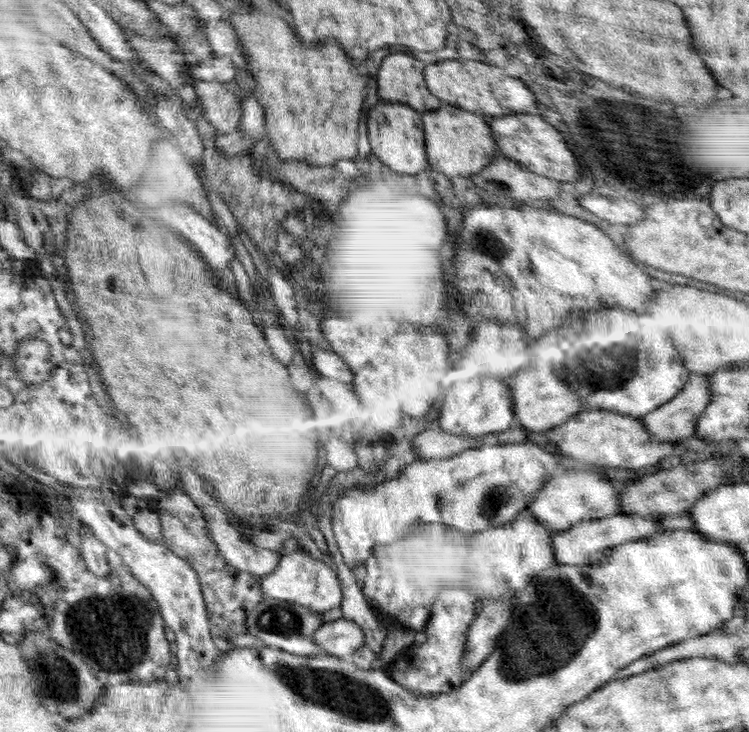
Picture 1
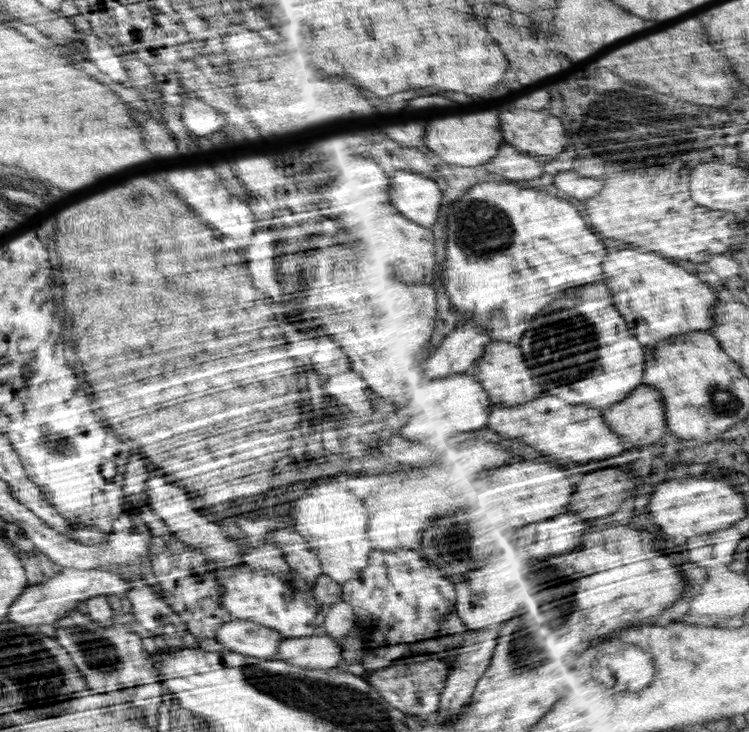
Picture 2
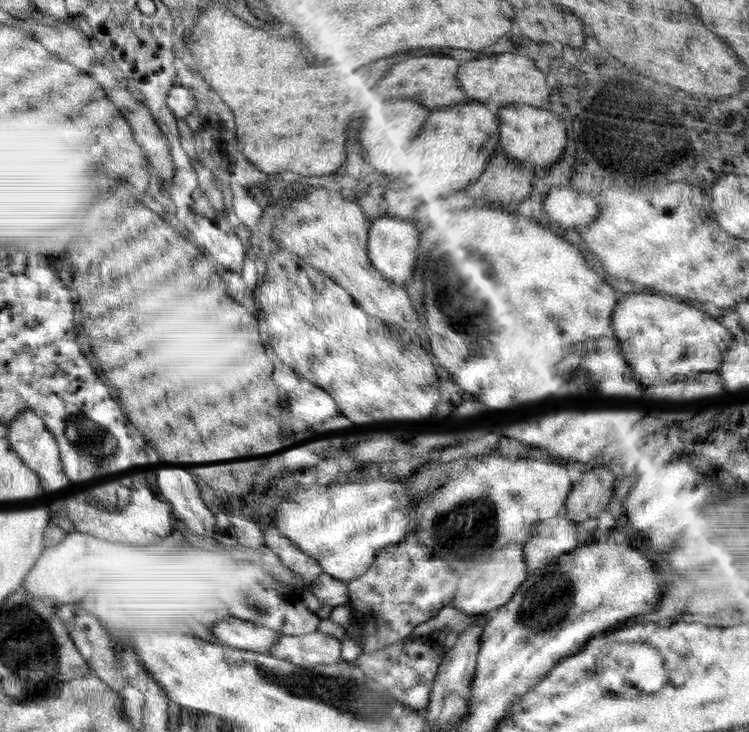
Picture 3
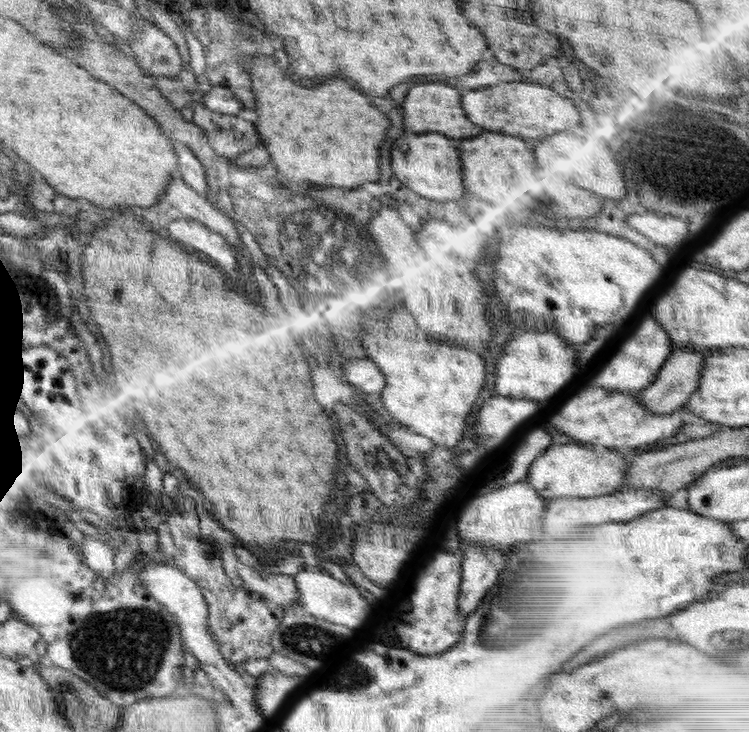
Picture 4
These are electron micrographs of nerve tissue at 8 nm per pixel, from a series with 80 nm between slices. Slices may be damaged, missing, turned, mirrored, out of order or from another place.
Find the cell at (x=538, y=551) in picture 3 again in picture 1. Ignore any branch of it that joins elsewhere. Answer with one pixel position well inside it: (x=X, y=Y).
(x=579, y=548)

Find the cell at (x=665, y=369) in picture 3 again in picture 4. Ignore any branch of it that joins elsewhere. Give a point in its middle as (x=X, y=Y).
(x=697, y=307)

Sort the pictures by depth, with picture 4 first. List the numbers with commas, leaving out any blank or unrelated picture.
4, 1, 2, 3

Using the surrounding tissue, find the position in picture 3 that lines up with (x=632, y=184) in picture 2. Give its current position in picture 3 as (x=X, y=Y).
(x=651, y=205)

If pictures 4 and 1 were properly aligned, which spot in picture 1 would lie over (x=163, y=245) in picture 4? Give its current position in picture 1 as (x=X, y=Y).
(x=153, y=233)

